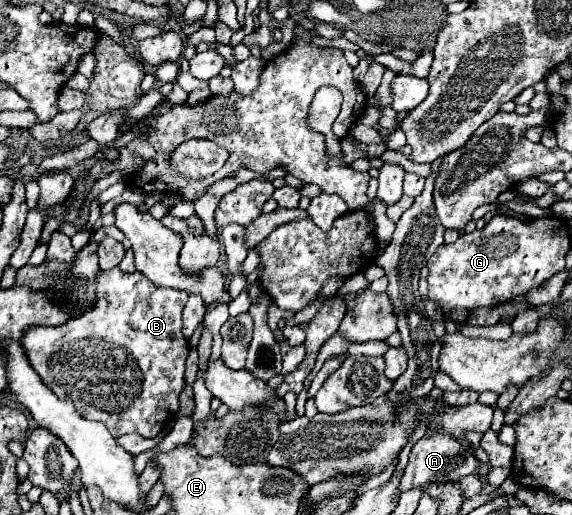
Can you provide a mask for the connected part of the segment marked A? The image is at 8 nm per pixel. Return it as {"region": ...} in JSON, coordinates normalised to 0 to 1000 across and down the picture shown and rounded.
{"region":[[[745,841],[720,868],[713,907],[699,930],[696,961],[703,961],[703,953],[717,953],[720,946],[741,953],[755,938],[801,938],[815,922],[836,922],[839,926],[839,911],[836,911],[836,895],[832,895],[829,880],[822,880],[822,872],[811,872],[808,860],[801,852],[790,852],[787,845]]]}

